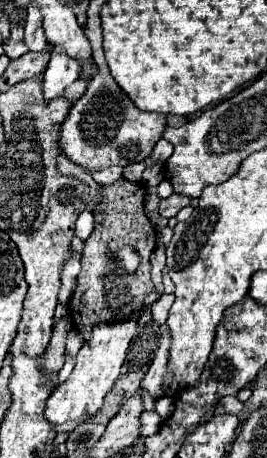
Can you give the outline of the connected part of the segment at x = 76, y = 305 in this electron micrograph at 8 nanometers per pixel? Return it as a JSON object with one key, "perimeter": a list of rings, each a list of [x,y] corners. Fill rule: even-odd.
{"perimeter":[[[119,178],[111,186],[101,186],[101,200],[95,204],[95,230],[85,242],[81,272],[77,276],[77,288],[69,300],[69,312],[73,316],[75,328],[83,334],[85,340],[91,338],[91,330],[99,322],[119,322],[139,310],[147,290],[153,288],[151,282],[151,264],[149,256],[155,250],[155,228],[143,210],[145,186],[143,182],[129,182]],[[123,246],[133,246],[141,258],[139,268],[129,274],[117,260],[117,252]]]}

